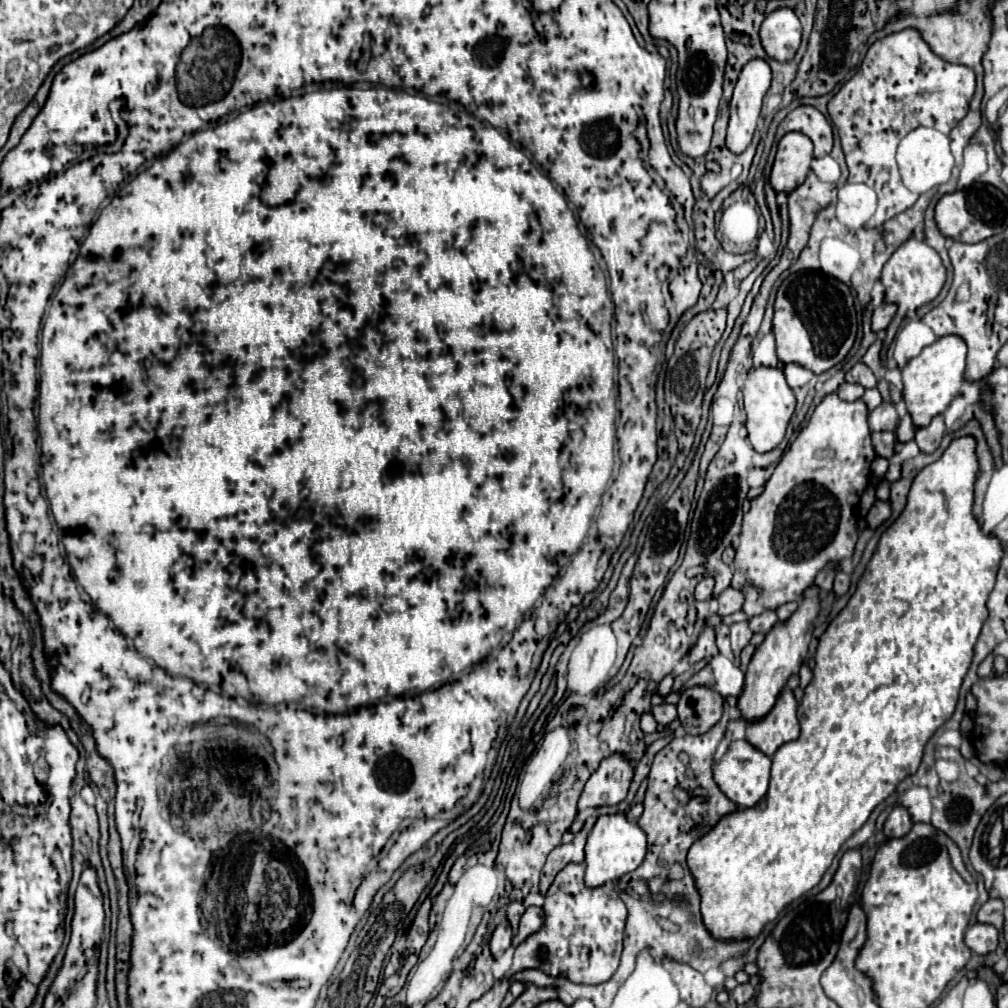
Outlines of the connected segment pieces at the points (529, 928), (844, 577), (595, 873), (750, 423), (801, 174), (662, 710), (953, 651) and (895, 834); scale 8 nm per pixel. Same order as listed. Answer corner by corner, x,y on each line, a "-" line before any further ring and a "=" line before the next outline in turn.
536,906
526,908
526,912
524,912
522,918
520,918
520,928
518,928
516,936
512,938
512,946
518,946
518,944
520,944
522,940
526,940
530,934
538,932
538,930
542,928
542,924
544,924
544,914
542,914
542,910
536,908
=
840,570
840,572
836,574
836,578
834,578
834,592
836,592
836,596
846,594
848,588
850,588
850,576
=
624,814
600,816
594,824
594,832
586,842
586,876
584,882
588,888
598,888
606,882
614,882
620,876
636,870
646,856
646,834
634,822
630,822
=
764,366
752,370
744,382
742,396
744,396
744,410
746,410
748,440
752,442
752,448
760,454
774,450
782,442
790,416
796,406
796,396
784,378
784,372
780,368
764,368
=
788,132
778,142
770,184
774,192
792,192
798,188
810,170
812,162
812,140
800,132
=
674,704
654,706
654,718
658,724
670,724
676,718
676,706
=
970,436
952,440
952,444
944,450
944,454
932,462
928,468
920,470
916,480
912,482
912,488
908,492
908,504
900,518
882,534
878,542
878,550
874,552
872,560
868,562
864,576
858,582
856,592
844,606
844,610
830,622
830,628
820,636
818,650
816,650
816,666
814,666
814,678
806,686
804,696
800,700
798,708
798,720
800,720
800,736
792,742
782,744
776,754
772,756
772,776
770,786
760,804
748,810
736,810
728,816
720,818
718,824
710,828
692,848
688,850
688,868
696,880
696,890
700,892
700,912
704,916
704,926
712,936
720,940
720,936
736,936
736,940
754,940
768,922
776,920
776,916
796,898
800,898
804,892
812,890
832,864
832,858
840,850
840,846
868,820
870,812
886,800
896,786
910,774
914,774
922,760
922,750
930,736
954,714
956,702
958,702
958,690
962,684
962,678
968,672
968,666
974,656
974,644
980,636
982,624
988,618
986,600
994,588
996,572
1002,560
1002,546
998,538
986,536
980,530
980,524
976,522
972,514
972,502
974,502
974,480
978,474
978,458
974,454
976,442
=
896,806
884,822
886,838
902,838
910,832
910,828
912,828
912,820
904,806

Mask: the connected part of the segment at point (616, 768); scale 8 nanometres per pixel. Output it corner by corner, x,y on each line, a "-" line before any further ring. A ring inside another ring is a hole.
612,754
610,758
602,760
598,770
586,782
586,788
578,800
578,810
622,802
628,794
632,776
632,762
622,754

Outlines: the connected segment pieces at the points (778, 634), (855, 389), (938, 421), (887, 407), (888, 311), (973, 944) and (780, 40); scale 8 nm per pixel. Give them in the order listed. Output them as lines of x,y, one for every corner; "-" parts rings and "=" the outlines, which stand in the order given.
810,584
808,592
804,592
802,600
798,602
796,612
788,620
776,622
772,626
772,630
766,634
764,642
756,648
756,652
748,664
744,692
740,694
740,700
738,700
738,708
740,708
744,720
752,722
752,720
764,718
772,710
772,706
776,704
780,690
786,686
786,680
792,674
798,674
798,670
808,654
808,644
812,638
814,620
820,612
820,592
822,590
816,584
=
842,382
836,390
836,394
842,398
842,400
848,400
848,402
854,402
854,400
860,400
862,394
864,394
864,388
860,384
848,384
848,382
=
936,416
936,418
930,422
930,426
926,426
926,428
918,428
918,430
916,430
916,438
914,438
914,442
918,444
918,448
920,448
922,452
932,454
932,452
940,446
944,432
946,432
944,418
942,418
942,416
=
882,402
878,408
874,408
868,416
868,424
874,432
880,430
894,430
898,424
898,416
896,416
896,408
890,402
=
884,302
882,306
878,306
878,308
874,310
874,316
872,316
872,330
874,330
874,332
886,330
886,326
888,326
890,320
894,318
894,314
896,314
896,304
=
974,924
966,930
966,946
976,954
988,954
998,946
998,930
992,924
=
780,8
766,16
760,28
760,40
766,54
774,60
792,60
800,46
802,26
790,8

